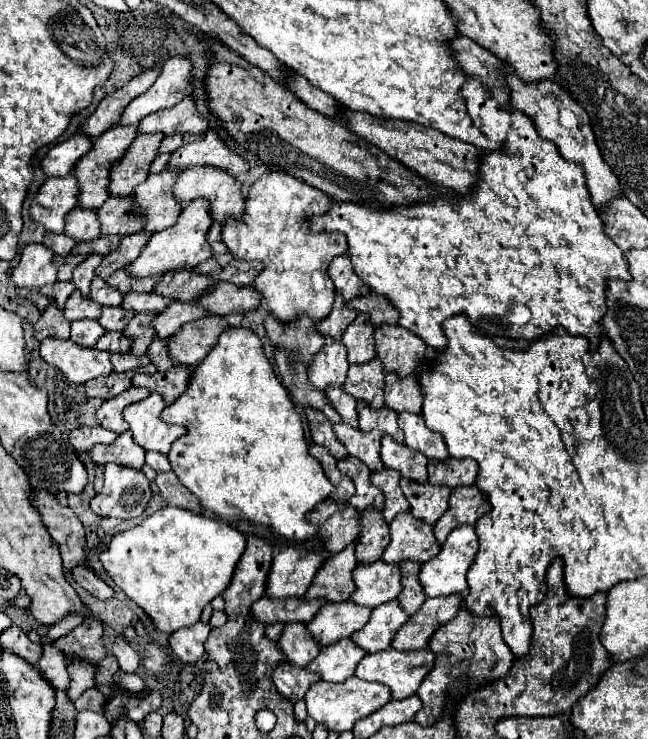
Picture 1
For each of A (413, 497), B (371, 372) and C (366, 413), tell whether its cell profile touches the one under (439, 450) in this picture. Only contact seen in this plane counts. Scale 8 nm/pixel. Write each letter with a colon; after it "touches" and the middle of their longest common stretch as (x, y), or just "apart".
A: apart
B: apart
C: touches (401, 428)

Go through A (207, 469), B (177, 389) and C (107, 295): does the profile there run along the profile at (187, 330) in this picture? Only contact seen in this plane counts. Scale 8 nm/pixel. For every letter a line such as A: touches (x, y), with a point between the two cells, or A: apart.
A: touches (212, 347)
B: touches (185, 365)
C: apart

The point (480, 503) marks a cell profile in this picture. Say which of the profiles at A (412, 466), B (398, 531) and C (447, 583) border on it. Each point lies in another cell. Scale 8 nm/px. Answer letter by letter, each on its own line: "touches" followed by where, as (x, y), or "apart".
A: apart
B: touches (435, 536)
C: touches (455, 528)

